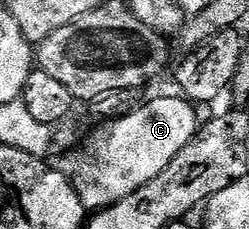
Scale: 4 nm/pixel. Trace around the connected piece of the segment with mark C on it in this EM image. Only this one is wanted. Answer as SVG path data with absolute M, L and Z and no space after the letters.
M174 95L175 97L155 97L152 99L144 100L143 106L141 106L137 111L133 111L129 115L124 117L118 117L115 121L109 121L100 124L100 129L95 129L87 137L87 142L84 143L83 149L72 148L70 151L72 153L67 153L63 158L57 162L57 168L60 173L64 173L67 178L71 181L71 185L77 191L77 195L81 199L84 210L87 211L98 211L101 209L107 209L111 205L115 205L121 199L125 199L125 195L133 195L133 191L137 191L145 183L149 183L149 179L154 174L160 173L161 170L166 167L168 161L172 161L177 155L177 151L181 151L181 147L185 147L191 141L193 136L193 131L198 130L201 124L201 117L195 114L196 106L192 102L184 99L182 96Z

